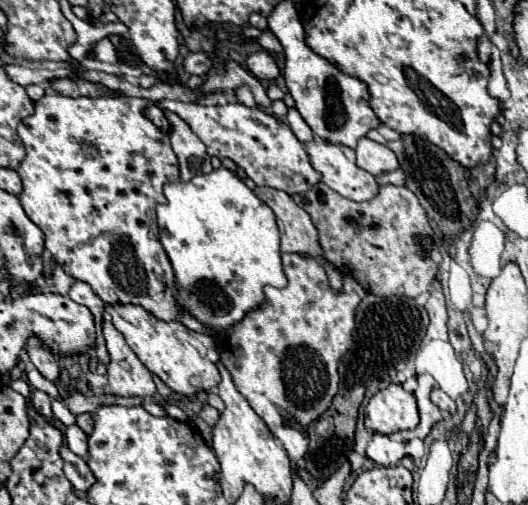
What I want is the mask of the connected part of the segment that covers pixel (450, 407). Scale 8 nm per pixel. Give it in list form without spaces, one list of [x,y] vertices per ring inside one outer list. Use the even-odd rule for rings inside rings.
[[[434,389],[432,391],[432,401],[434,401],[434,405],[438,405],[440,409],[444,409],[444,411],[448,411],[448,413],[454,413],[456,411],[456,405],[454,405],[454,401],[442,391],[442,389]]]

